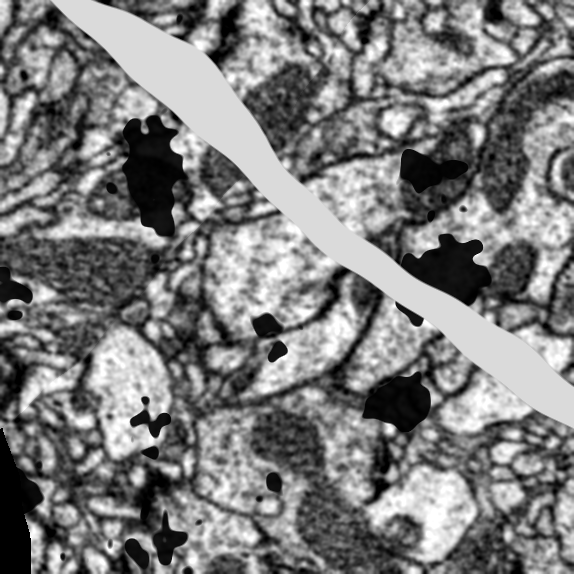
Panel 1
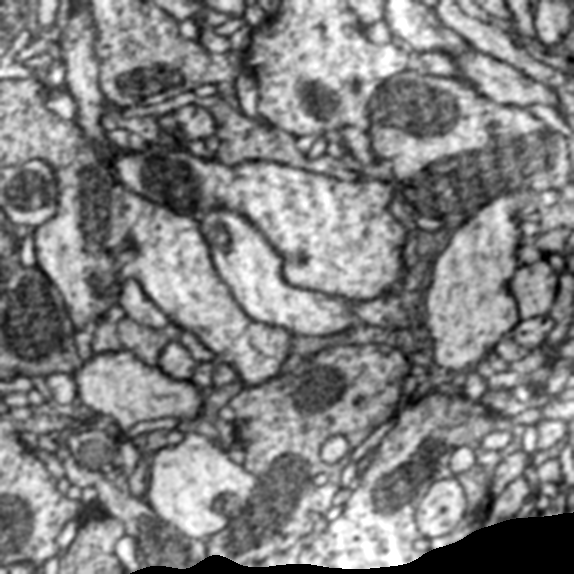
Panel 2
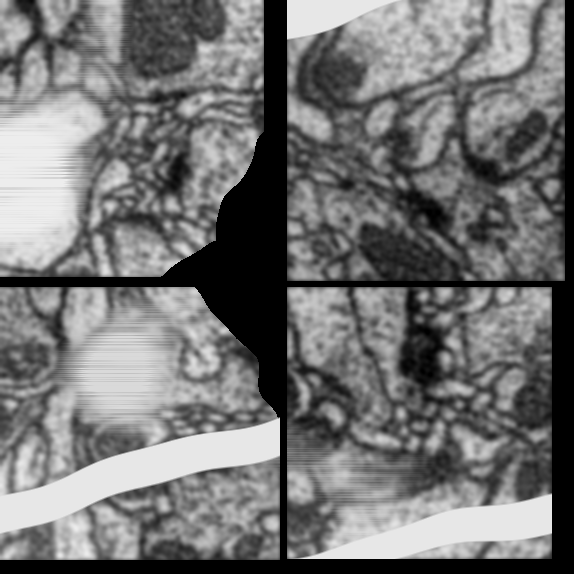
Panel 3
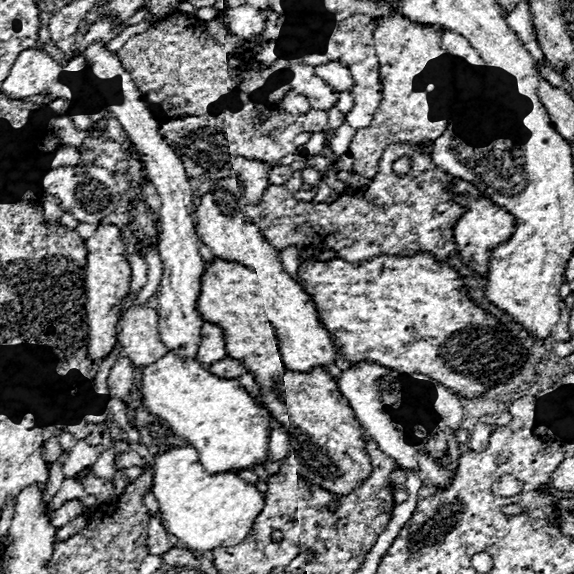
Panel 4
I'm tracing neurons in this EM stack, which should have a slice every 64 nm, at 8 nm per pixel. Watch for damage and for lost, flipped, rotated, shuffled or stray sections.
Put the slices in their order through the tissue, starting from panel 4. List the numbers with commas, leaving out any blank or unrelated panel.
4, 3, 2, 1

